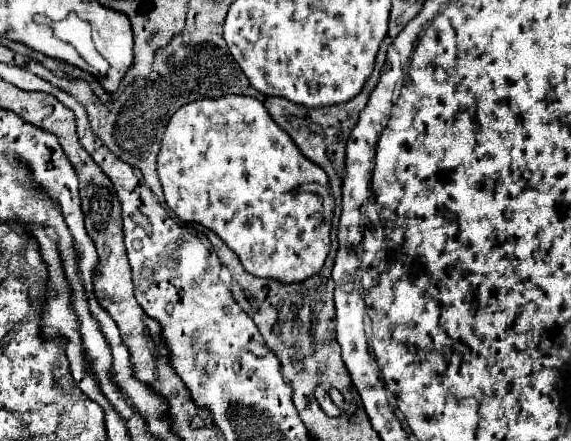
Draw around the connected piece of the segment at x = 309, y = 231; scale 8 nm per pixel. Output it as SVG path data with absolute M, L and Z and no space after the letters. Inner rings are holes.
M224 95L220 99L200 99L194 103L188 103L184 107L180 107L172 119L166 125L164 137L162 137L162 149L158 153L158 175L160 175L160 183L164 189L164 199L166 205L174 211L174 215L184 221L184 223L198 223L202 227L208 227L210 231L214 231L240 259L240 263L244 265L244 269L256 277L268 277L268 279L276 279L282 283L292 283L292 281L304 281L312 275L316 275L322 265L324 259L330 251L330 221L324 219L324 203L320 195L310 195L310 191L306 191L308 185L322 185L326 189L330 189L328 183L328 175L324 173L324 169L316 163L312 163L308 157L304 157L300 153L300 149L292 143L292 139L286 139L286 133L272 121L272 117L268 117L268 113L264 111L262 103L252 99L252 97L244 97L244 95Z

